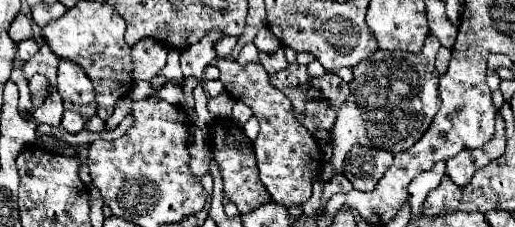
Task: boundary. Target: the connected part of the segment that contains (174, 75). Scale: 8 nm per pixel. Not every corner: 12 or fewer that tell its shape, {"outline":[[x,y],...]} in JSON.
{"outline":[[169,49],[167,65],[155,79],[153,89],[165,81],[183,81],[179,49]]}

